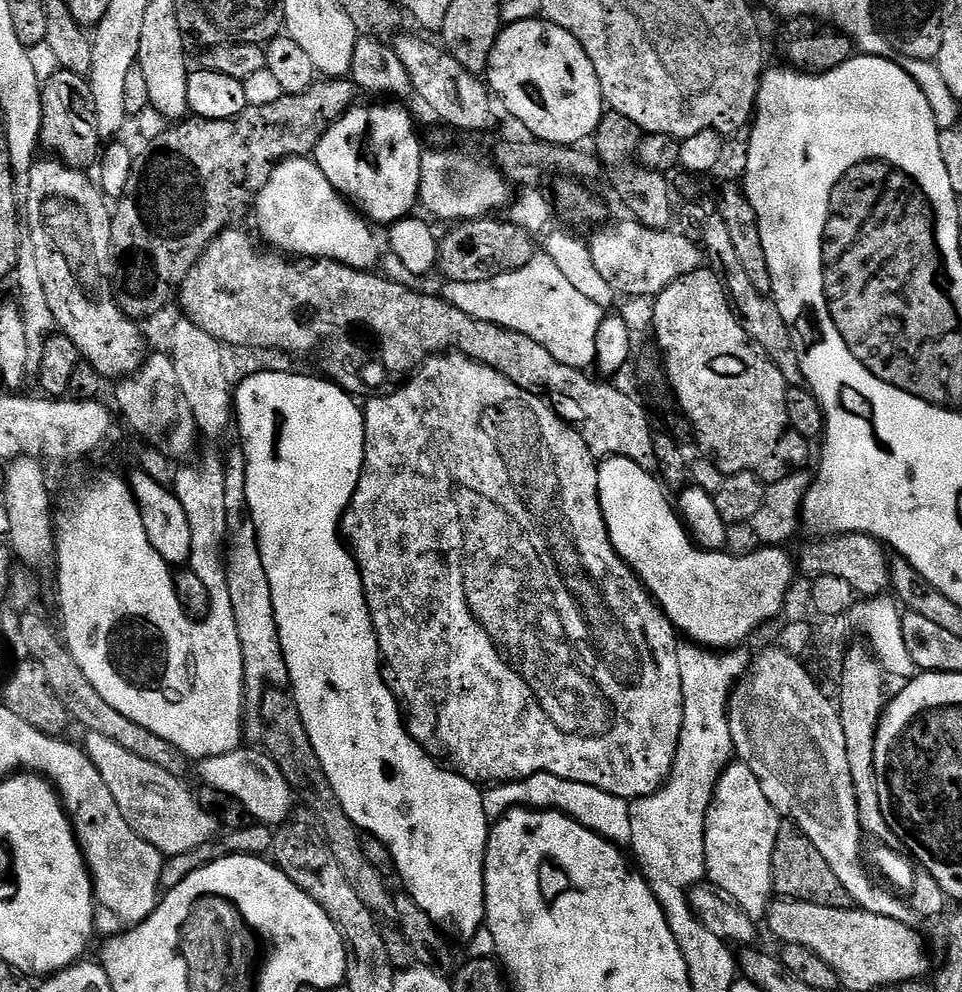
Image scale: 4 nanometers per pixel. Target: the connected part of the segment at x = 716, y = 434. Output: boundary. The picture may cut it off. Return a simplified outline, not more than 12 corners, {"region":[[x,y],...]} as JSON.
{"region":[[701,266],[655,297],[654,343],[724,476],[803,469],[790,387]]}

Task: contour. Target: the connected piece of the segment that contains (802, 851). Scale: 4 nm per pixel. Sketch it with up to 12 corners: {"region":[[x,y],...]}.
{"region":[[781,823],[775,895],[853,907],[846,886],[800,825]]}

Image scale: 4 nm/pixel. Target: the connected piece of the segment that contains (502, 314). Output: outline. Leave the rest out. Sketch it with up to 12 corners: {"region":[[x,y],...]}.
{"region":[[548,256],[448,282],[462,314],[526,334],[595,365],[605,309]]}

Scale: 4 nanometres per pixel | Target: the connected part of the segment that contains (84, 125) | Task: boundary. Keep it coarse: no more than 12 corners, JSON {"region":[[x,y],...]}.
{"region":[[89,81],[42,84],[40,143],[67,168],[101,159]]}

